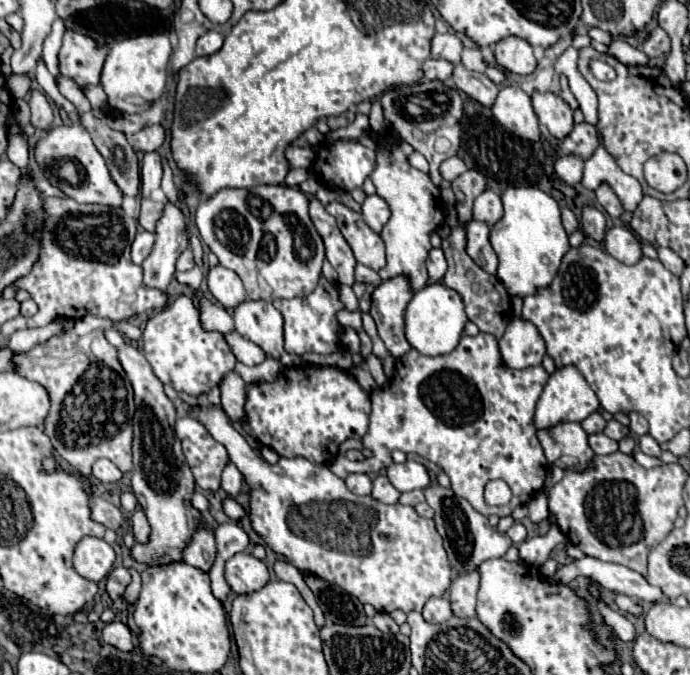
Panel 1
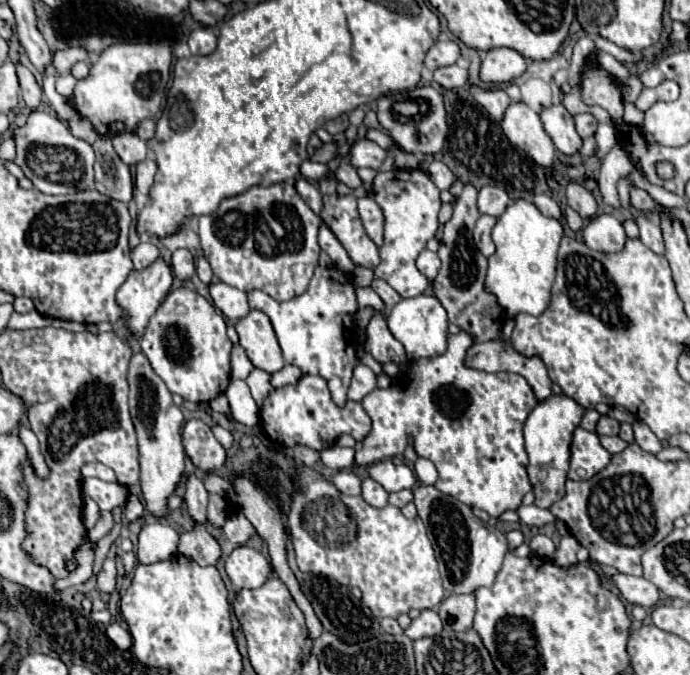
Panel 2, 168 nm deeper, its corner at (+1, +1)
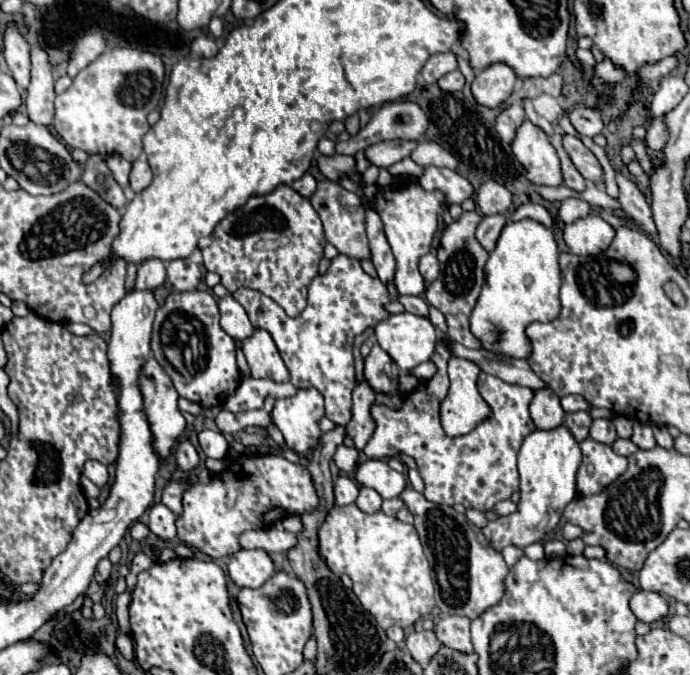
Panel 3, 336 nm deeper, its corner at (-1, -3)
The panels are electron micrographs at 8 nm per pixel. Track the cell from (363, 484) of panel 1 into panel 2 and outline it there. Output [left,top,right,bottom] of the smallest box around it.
[333,471,361,495]

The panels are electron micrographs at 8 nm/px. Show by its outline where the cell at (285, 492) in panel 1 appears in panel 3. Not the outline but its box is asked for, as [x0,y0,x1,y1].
[319,505,435,629]

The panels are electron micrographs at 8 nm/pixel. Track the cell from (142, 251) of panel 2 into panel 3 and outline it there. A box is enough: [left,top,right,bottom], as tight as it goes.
[137,259,165,291]

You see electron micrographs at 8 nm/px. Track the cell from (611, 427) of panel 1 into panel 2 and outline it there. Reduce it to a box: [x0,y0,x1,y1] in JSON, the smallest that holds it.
[597,417,619,435]

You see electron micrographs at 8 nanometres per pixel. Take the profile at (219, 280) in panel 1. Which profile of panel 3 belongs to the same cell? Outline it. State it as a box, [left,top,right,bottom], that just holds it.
[219,295,253,341]

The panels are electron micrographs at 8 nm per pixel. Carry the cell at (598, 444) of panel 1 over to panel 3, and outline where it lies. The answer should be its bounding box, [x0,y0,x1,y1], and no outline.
[613,439,639,457]

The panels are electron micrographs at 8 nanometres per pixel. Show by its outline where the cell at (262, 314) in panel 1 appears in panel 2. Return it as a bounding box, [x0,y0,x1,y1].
[235,309,285,373]

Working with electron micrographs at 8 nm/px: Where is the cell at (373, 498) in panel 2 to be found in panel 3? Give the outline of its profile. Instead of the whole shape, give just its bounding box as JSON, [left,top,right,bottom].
[355,487,383,513]

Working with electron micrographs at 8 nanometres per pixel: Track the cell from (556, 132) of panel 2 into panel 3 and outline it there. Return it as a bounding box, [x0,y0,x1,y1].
[563,135,603,183]

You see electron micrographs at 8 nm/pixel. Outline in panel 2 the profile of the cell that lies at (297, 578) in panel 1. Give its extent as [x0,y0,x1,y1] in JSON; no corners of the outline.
[233,477,323,639]

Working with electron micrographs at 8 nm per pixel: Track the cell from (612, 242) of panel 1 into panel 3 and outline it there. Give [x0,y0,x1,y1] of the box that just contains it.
[563,215,615,255]

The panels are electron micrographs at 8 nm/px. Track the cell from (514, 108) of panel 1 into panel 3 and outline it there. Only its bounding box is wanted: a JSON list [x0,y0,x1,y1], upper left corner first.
[513,121,563,187]

